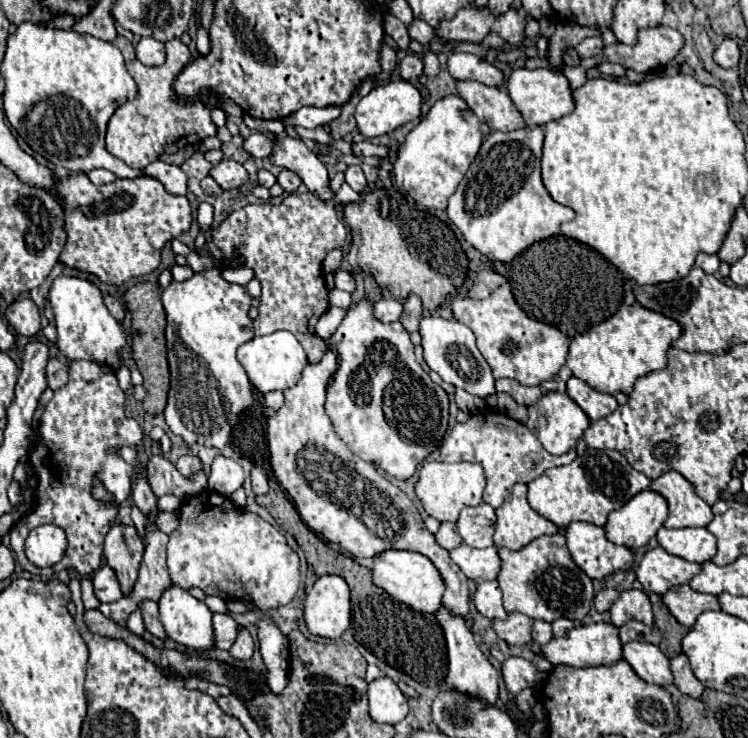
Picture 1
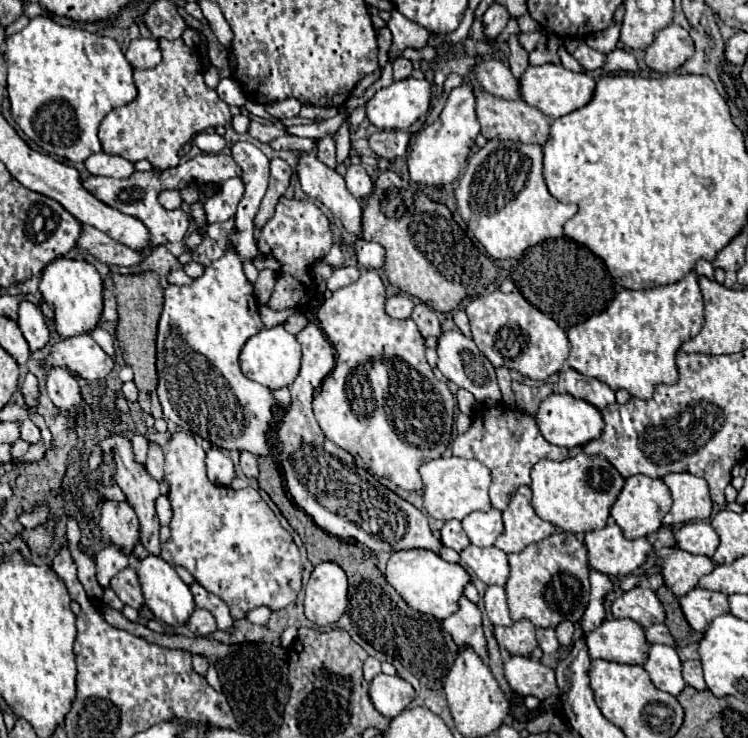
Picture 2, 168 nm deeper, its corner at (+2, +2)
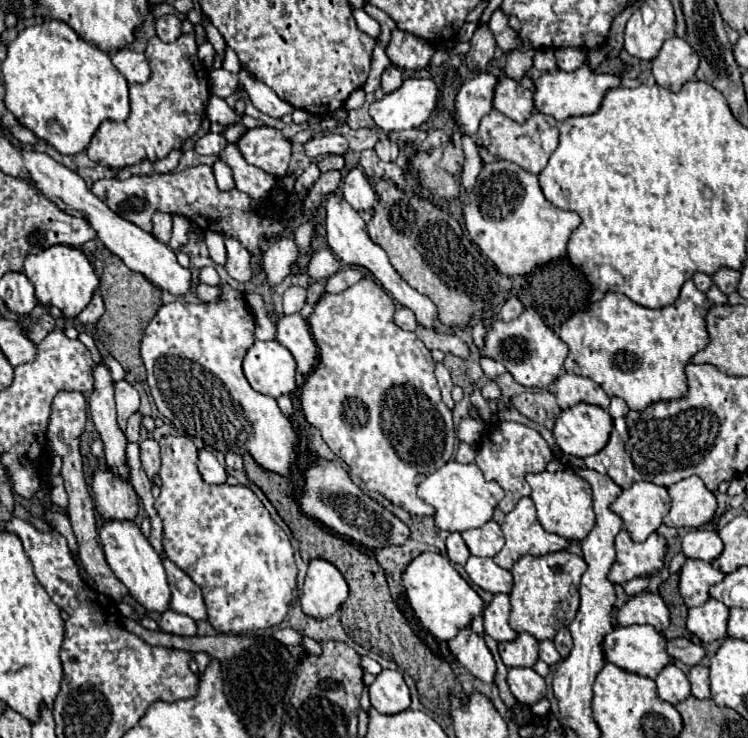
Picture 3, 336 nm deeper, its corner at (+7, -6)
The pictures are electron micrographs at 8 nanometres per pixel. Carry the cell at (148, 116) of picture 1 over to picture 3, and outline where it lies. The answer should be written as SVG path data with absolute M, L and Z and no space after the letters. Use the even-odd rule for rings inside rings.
M183 34L175 42L161 42L153 36L145 50L151 60L151 78L145 84L129 86L131 114L125 122L105 120L87 146L87 156L107 168L123 168L141 160L161 160L173 150L181 150L185 140L199 132L209 102L207 72L197 58L193 34Z

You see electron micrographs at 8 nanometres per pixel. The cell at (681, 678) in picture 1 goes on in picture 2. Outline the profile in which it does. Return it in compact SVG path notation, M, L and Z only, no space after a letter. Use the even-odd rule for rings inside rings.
M686 660L682 664L682 674L684 674L684 680L692 688L706 690L706 682L704 682L704 676L702 676L702 664L700 664L700 660Z

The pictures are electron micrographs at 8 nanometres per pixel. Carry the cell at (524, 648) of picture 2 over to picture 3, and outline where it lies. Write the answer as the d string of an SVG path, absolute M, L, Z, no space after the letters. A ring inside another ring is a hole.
M521 632L511 642L499 644L499 654L507 668L513 668L513 666L531 668L537 660L537 652L539 652L539 642L527 632Z

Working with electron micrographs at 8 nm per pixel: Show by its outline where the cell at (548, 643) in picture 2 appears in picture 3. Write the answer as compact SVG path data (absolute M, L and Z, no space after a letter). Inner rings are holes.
M543 640L543 642L539 644L539 658L541 658L543 662L547 662L549 666L553 666L553 664L557 664L557 662L561 660L561 656L559 656L559 652L555 650L555 646L553 646L551 640Z

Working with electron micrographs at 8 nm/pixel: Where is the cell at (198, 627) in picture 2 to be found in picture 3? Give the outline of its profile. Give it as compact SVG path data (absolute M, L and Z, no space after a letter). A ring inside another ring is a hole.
M167 610L161 616L161 630L177 636L195 636L197 634L197 622L185 614Z

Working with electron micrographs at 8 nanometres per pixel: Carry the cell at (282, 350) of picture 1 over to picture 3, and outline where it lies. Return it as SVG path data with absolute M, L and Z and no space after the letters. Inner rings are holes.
M255 340L245 354L243 372L253 390L273 398L291 394L297 388L295 360L291 352L277 340Z

